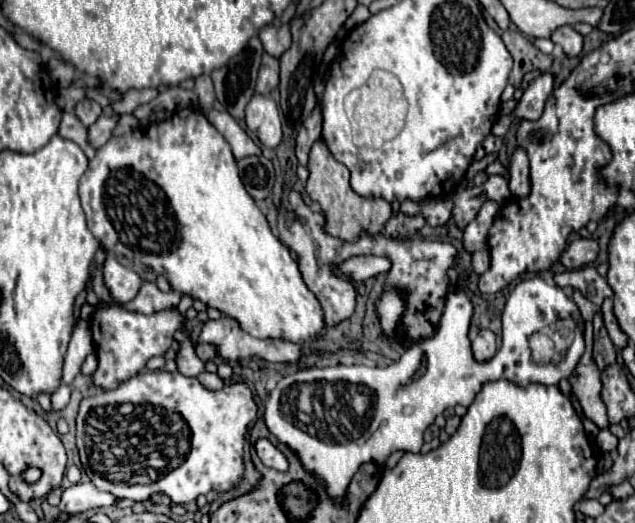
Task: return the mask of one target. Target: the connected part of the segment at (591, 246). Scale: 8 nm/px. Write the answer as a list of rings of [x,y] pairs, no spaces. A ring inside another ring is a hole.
[[[579,238],[567,246],[561,256],[561,264],[567,268],[583,268],[597,260],[599,244],[593,238]]]

